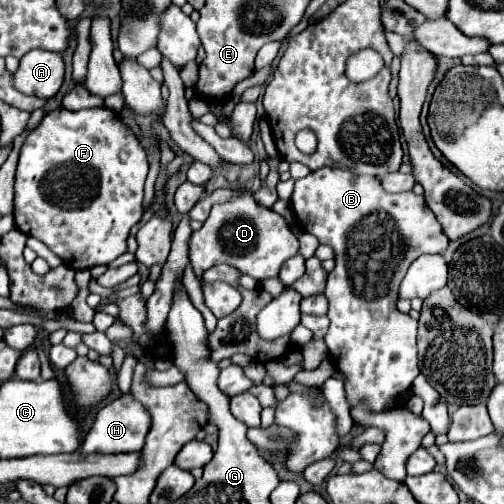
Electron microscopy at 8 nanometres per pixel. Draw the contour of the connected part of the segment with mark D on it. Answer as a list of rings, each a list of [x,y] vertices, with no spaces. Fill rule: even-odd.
[[[245,190],[243,196],[231,202],[215,204],[203,228],[193,232],[189,242],[189,260],[197,276],[201,276],[203,270],[215,264],[227,262],[229,266],[235,266],[257,282],[277,276],[283,262],[287,258],[293,258],[297,252],[299,242],[285,218],[273,212],[271,208],[257,204],[251,190]]]

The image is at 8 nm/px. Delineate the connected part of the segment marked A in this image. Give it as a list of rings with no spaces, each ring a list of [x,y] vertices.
[[[31,50],[21,58],[19,70],[13,74],[13,82],[15,88],[23,94],[51,98],[59,92],[63,76],[65,64],[59,52]]]

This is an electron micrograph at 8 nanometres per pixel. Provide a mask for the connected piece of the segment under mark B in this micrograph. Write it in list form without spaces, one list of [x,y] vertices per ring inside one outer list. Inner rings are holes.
[[[319,168],[315,172],[311,172],[309,176],[301,178],[295,182],[295,190],[291,194],[291,208],[295,212],[295,218],[297,218],[297,224],[305,230],[305,232],[311,232],[313,236],[317,236],[317,240],[321,244],[327,244],[333,248],[335,252],[335,268],[329,272],[329,278],[327,278],[327,290],[325,290],[325,296],[329,300],[329,320],[331,320],[331,326],[329,326],[329,332],[325,336],[325,344],[329,346],[329,356],[331,360],[335,360],[337,364],[337,370],[341,370],[345,376],[347,376],[347,382],[345,382],[345,390],[347,390],[347,398],[349,398],[349,404],[355,406],[359,400],[367,400],[367,404],[373,408],[373,410],[379,410],[383,412],[387,402],[393,398],[393,396],[399,396],[399,392],[405,392],[411,382],[415,380],[415,376],[419,374],[419,368],[417,368],[417,320],[413,320],[411,316],[407,314],[401,314],[395,306],[397,302],[397,292],[399,292],[399,284],[401,284],[401,278],[405,276],[407,268],[411,266],[411,262],[415,258],[419,258],[421,254],[443,254],[449,240],[447,236],[443,234],[443,228],[439,226],[435,214],[427,208],[425,204],[425,198],[423,196],[417,196],[413,192],[401,192],[401,194],[389,194],[381,188],[381,182],[377,178],[371,178],[371,176],[357,176],[353,174],[351,170],[343,170],[343,168]]]

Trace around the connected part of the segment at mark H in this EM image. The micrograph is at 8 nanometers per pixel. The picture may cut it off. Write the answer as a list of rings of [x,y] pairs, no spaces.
[[[127,394],[127,400],[125,400],[125,396],[121,396],[97,412],[93,426],[81,444],[81,450],[85,454],[91,454],[91,452],[103,452],[103,454],[139,452],[143,448],[149,426],[151,426],[151,418],[147,414],[147,408],[141,402],[135,402],[135,398],[131,398],[131,394]]]

